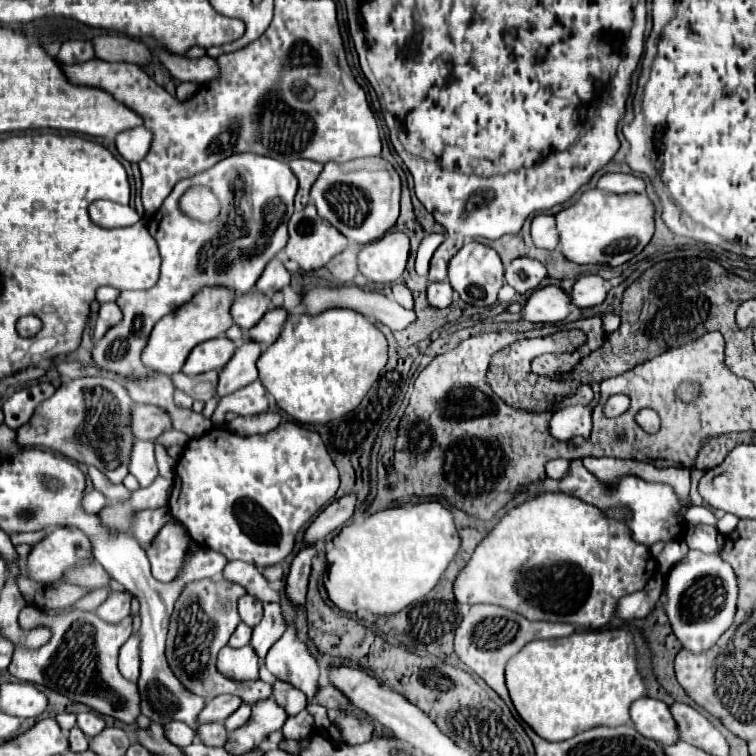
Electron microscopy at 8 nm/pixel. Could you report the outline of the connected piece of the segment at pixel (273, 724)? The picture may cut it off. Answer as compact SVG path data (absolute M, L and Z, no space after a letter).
M273 697L261 699L259 703L255 703L251 719L243 727L229 733L225 749L231 755L241 755L245 751L251 751L263 743L267 733L281 729L285 719L287 713Z

